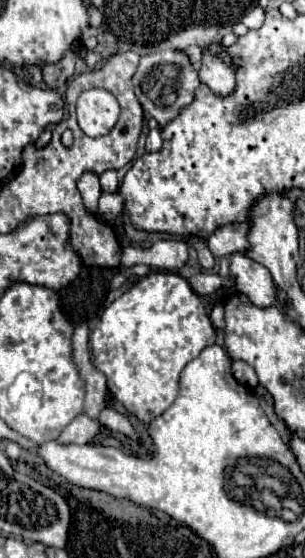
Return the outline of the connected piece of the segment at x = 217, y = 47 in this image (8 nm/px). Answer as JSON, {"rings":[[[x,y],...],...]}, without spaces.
{"rings":[[[221,41],[209,43],[203,49],[199,77],[217,95],[229,95],[235,89],[235,71],[221,59]]]}

